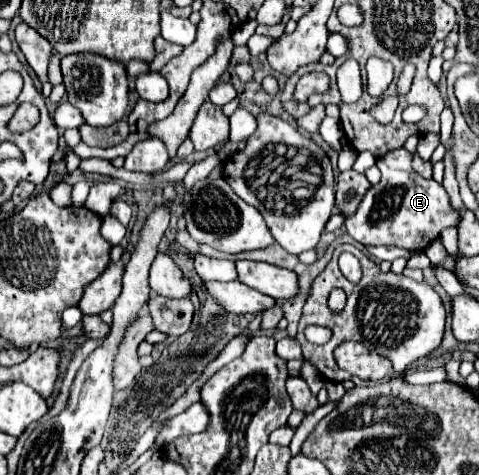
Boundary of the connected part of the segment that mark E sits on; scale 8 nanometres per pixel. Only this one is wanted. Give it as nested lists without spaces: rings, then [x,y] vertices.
[[[403,147],[377,159],[381,181],[369,187],[359,209],[349,219],[345,219],[347,233],[355,241],[363,243],[365,247],[397,245],[403,249],[419,251],[427,249],[427,245],[435,241],[445,227],[457,225],[459,213],[451,209],[443,185],[435,183],[433,179],[423,179],[419,173],[415,173],[411,159],[413,155]]]

